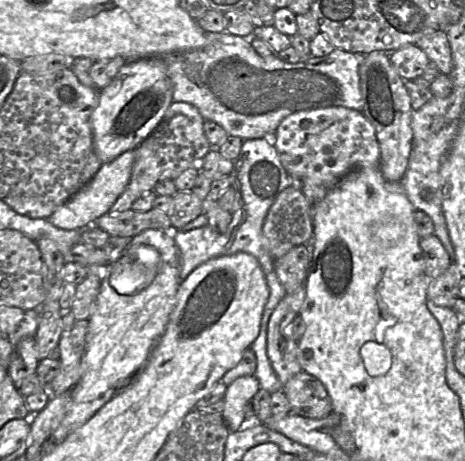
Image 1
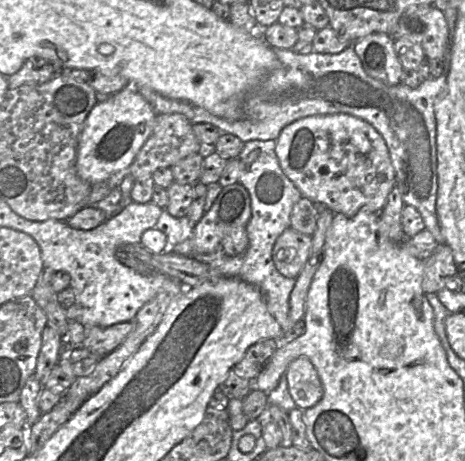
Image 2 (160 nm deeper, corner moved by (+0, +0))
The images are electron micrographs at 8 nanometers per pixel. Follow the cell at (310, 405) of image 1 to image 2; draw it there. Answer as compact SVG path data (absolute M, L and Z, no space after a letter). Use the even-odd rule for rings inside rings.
M306 358L289 363L285 371L287 387L297 408L306 410L315 406L323 396L323 387L316 369Z

